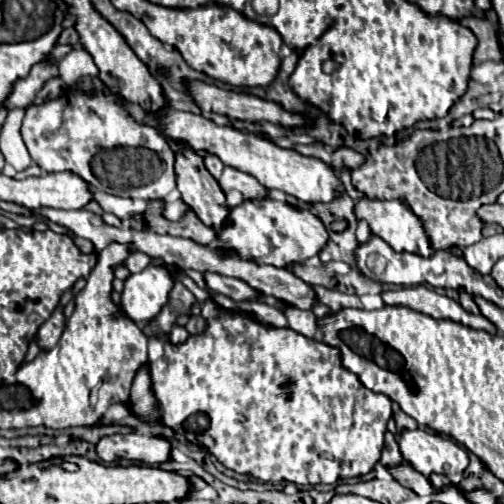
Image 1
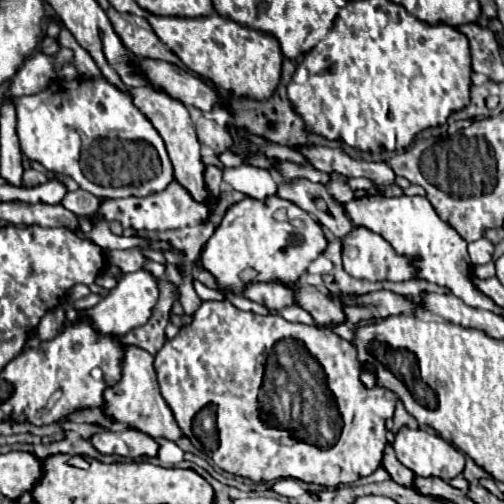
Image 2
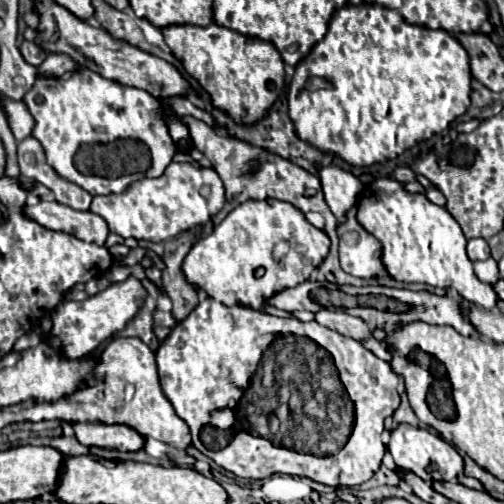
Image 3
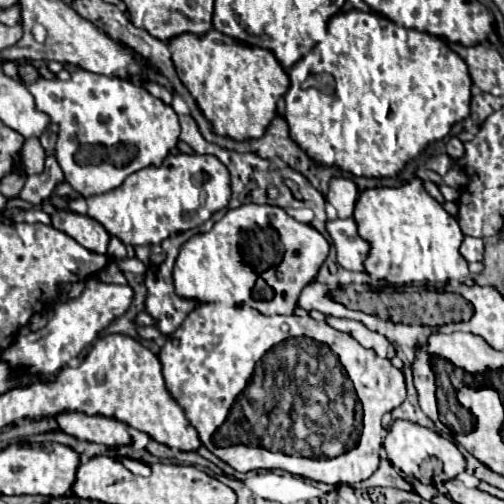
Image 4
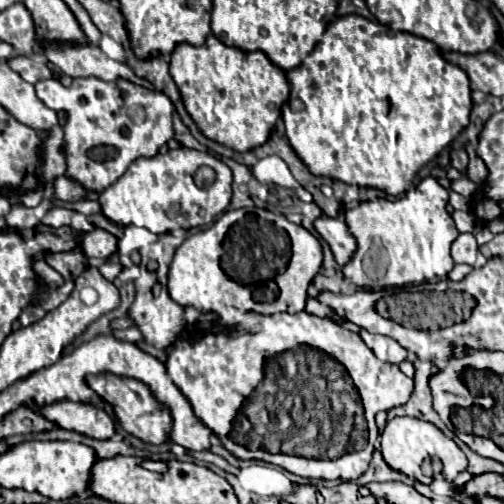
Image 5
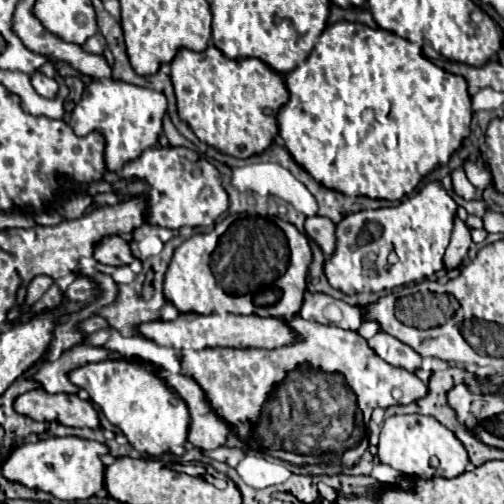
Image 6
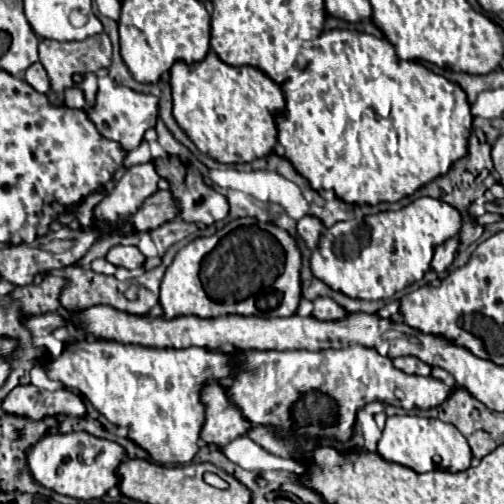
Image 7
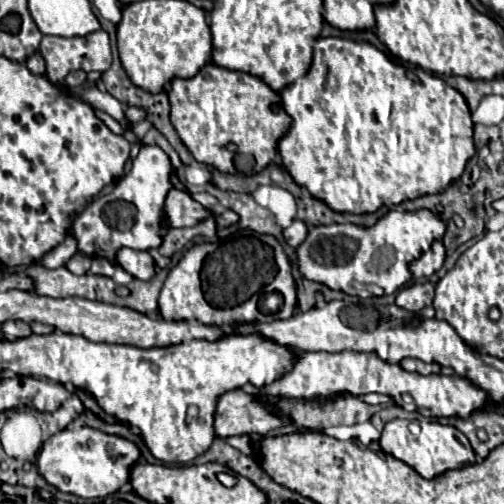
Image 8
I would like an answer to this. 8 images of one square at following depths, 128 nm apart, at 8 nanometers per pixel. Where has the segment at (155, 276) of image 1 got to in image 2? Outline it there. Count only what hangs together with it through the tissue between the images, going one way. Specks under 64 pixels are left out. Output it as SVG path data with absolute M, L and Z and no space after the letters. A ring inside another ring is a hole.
M138 270L138 272L132 272L132 274L124 274L124 278L92 308L86 308L86 310L78 310L74 308L72 302L64 302L62 308L66 312L66 320L70 324L76 324L80 320L88 320L90 326L102 334L102 336L114 336L114 338L120 338L124 336L126 332L130 332L132 328L138 328L142 324L148 322L148 318L152 316L152 308L158 300L158 286L156 286L156 280L152 278L150 272L146 270Z

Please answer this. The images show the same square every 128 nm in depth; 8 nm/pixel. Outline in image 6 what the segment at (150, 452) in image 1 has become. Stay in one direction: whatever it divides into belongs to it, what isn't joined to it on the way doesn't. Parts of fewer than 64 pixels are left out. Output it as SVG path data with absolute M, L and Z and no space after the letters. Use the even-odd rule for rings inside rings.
M42 388L24 392L16 398L16 412L32 420L62 422L64 426L76 428L98 428L98 414L94 406L76 394L48 394Z

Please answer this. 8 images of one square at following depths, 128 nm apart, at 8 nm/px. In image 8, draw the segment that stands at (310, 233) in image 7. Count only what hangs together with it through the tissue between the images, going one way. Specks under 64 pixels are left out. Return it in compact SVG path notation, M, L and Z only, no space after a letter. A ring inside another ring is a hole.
M294 220L288 228L284 228L284 232L282 232L282 236L284 236L284 240L292 246L292 248L296 248L304 238L306 238L306 234L308 234L308 226L304 224L304 222L300 222L300 220Z

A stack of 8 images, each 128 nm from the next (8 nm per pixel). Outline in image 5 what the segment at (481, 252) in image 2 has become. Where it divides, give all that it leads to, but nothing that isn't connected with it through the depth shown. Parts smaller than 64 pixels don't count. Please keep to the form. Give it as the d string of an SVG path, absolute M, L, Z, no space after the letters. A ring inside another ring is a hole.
M458 234L458 238L452 242L452 260L456 264L474 264L478 254L478 244L474 234Z

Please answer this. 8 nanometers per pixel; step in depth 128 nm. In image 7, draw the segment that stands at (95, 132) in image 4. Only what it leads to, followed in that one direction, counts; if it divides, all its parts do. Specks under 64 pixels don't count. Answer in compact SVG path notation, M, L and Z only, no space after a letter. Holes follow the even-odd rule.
M40 62L32 64L26 72L24 72L24 78L26 82L38 90L38 92L48 92L50 90L50 84L48 84L48 74L44 72L44 66L40 66ZM116 86L108 94L98 94L96 96L96 106L86 108L86 112L88 112L90 120L96 124L96 128L100 130L102 136L120 142L124 150L132 150L142 142L144 132L148 128L154 128L154 124L156 124L158 98L152 96L152 94L138 94L138 92L134 92L126 86Z

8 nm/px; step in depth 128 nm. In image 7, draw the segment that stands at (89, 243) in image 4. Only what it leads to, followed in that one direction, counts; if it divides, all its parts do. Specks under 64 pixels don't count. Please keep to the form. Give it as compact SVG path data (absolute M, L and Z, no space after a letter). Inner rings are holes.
M114 246L106 254L106 260L112 262L114 266L124 266L128 270L134 270L134 268L140 268L146 258L136 246Z

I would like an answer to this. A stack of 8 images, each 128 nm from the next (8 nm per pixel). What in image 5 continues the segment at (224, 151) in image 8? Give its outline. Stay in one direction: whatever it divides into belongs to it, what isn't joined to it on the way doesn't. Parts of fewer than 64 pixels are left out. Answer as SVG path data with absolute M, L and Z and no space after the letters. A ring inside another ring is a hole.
M208 36L204 46L178 44L172 52L170 76L198 130L236 152L248 152L268 140L280 118L280 108L290 96L284 70L272 64L266 54L230 48L214 36Z

